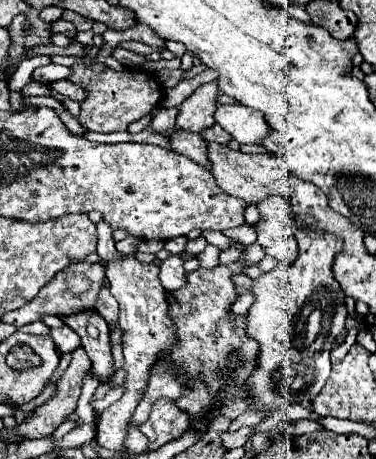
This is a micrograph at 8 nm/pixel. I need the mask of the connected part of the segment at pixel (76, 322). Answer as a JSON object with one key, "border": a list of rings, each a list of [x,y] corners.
{"border":[[[78,313],[78,317],[62,317],[64,323],[74,329],[80,339],[82,347],[86,349],[92,369],[90,375],[100,383],[108,383],[114,377],[114,359],[112,359],[112,345],[110,345],[110,329],[102,321],[98,313]]]}

